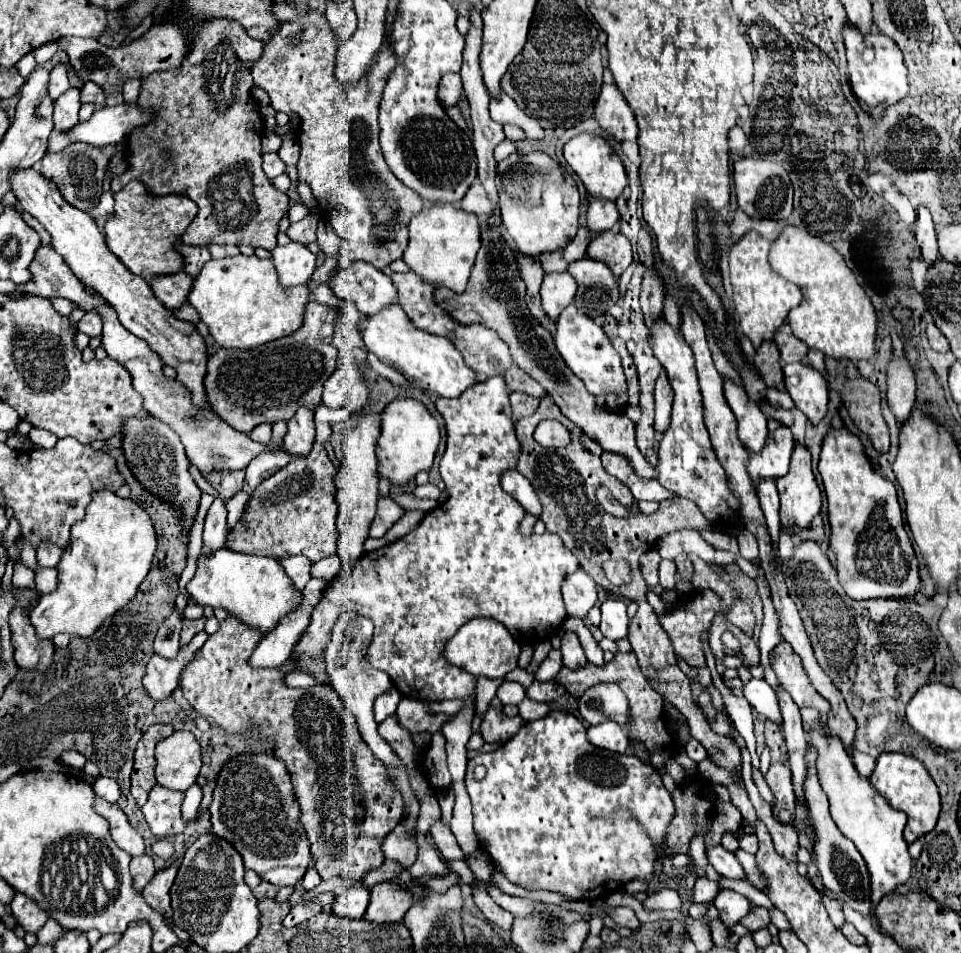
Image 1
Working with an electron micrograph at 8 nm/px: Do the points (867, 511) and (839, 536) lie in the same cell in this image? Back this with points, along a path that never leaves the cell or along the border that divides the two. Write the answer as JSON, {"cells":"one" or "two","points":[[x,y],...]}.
{"cells":"one","points":[[851,522]]}

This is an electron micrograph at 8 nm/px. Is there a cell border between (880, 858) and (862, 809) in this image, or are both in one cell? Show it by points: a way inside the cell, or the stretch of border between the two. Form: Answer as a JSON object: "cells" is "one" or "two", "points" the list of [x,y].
{"cells":"one","points":[[879,833]]}

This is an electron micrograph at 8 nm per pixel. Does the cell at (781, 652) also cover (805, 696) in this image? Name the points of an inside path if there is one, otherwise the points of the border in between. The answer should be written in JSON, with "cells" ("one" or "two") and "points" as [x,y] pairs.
{"cells":"one","points":[[793,671]]}

